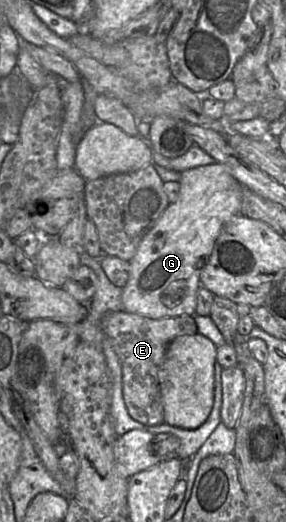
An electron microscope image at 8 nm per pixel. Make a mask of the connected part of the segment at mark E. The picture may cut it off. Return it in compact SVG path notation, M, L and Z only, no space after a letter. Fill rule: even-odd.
M125 311L108 312L101 319L101 328L120 361L123 399L129 415L146 426L164 423L158 371L172 340L198 333L193 316L151 319Z

